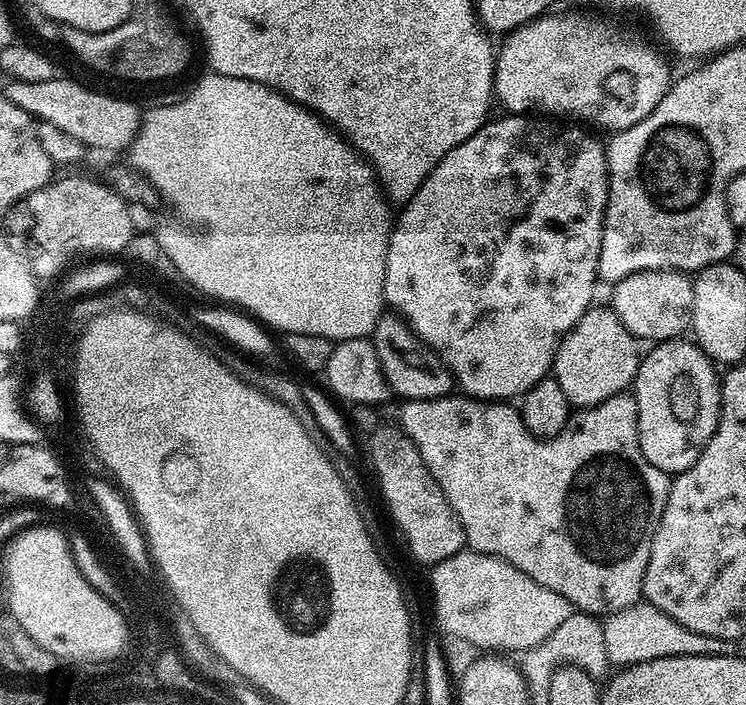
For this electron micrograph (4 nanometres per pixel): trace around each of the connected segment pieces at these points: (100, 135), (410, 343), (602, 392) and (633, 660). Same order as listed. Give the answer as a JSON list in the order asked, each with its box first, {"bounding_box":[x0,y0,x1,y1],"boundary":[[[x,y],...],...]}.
[{"bounding_box":[2,78,142,152],"boundary":[[[53,78],[46,82],[22,82],[21,80],[9,79],[8,85],[2,88],[2,94],[14,102],[14,106],[22,106],[22,110],[29,112],[34,118],[54,122],[54,126],[66,130],[73,138],[78,138],[85,149],[101,148],[104,152],[120,152],[132,147],[132,139],[138,134],[142,119],[141,109],[136,109],[128,100],[119,100],[116,96],[107,96],[104,92],[91,92],[84,84],[76,80],[60,80]]]},{"bounding_box":[370,314,454,400],"boundary":[[[395,314],[381,315],[376,328],[372,331],[370,337],[373,344],[376,346],[376,353],[378,354],[378,362],[382,366],[382,374],[386,378],[389,389],[393,393],[396,392],[400,398],[404,400],[436,400],[439,396],[449,395],[454,388],[454,377],[449,372],[448,367],[444,365],[438,353],[435,352],[423,340],[416,337],[415,332]]]},{"bounding_box":[551,306,642,409],"boundary":[[[593,306],[564,336],[552,363],[551,375],[558,386],[562,386],[562,394],[566,394],[573,409],[593,408],[598,402],[606,402],[606,398],[614,398],[614,394],[633,387],[642,359],[641,349],[636,347],[636,337],[629,334],[626,326],[622,326],[611,307]]]},{"bounding_box":[603,602,726,666],"boundary":[[[647,602],[613,612],[603,621],[603,627],[608,663],[612,666],[627,666],[671,656],[723,656],[726,652],[725,641],[706,634],[694,634],[694,630],[686,630],[686,626],[674,622],[670,614],[662,614],[658,606]]]}]

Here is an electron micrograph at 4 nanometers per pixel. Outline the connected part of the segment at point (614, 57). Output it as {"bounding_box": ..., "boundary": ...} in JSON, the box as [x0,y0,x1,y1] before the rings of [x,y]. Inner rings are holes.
{"bounding_box":[494,12,674,134],"boundary":[[[584,12],[552,15],[545,14],[537,20],[531,20],[529,24],[515,28],[503,37],[504,45],[501,48],[499,45],[496,52],[494,96],[498,104],[504,107],[505,113],[567,118],[593,129],[605,128],[608,134],[615,134],[642,122],[642,118],[646,118],[650,110],[662,102],[674,76],[668,73],[665,53],[655,43],[647,44],[640,36],[612,36],[606,21],[595,20]]]}

